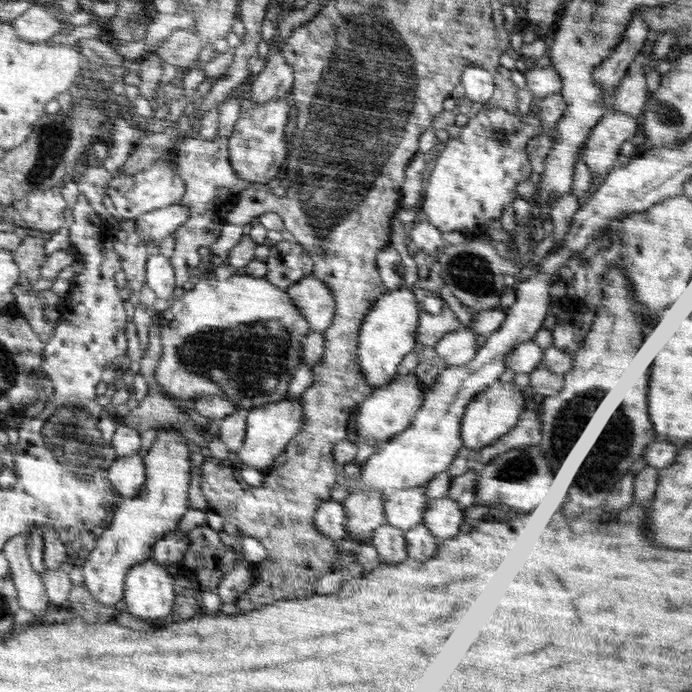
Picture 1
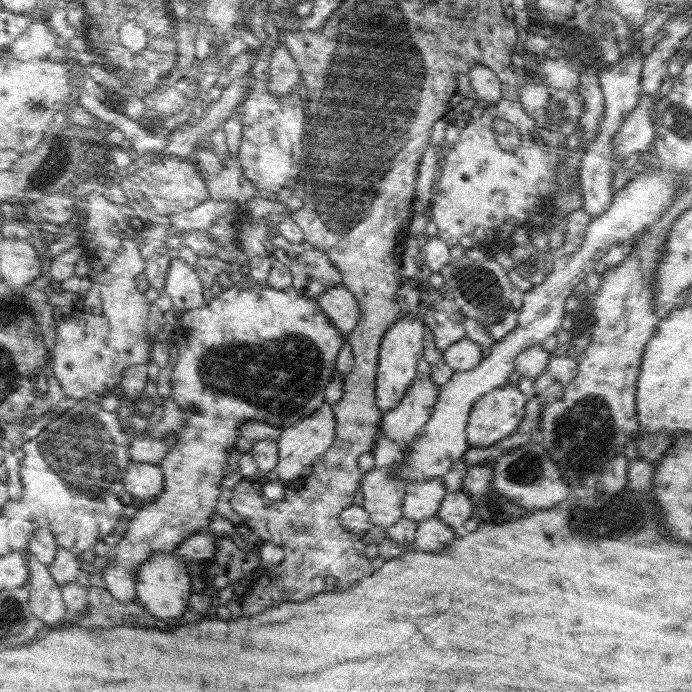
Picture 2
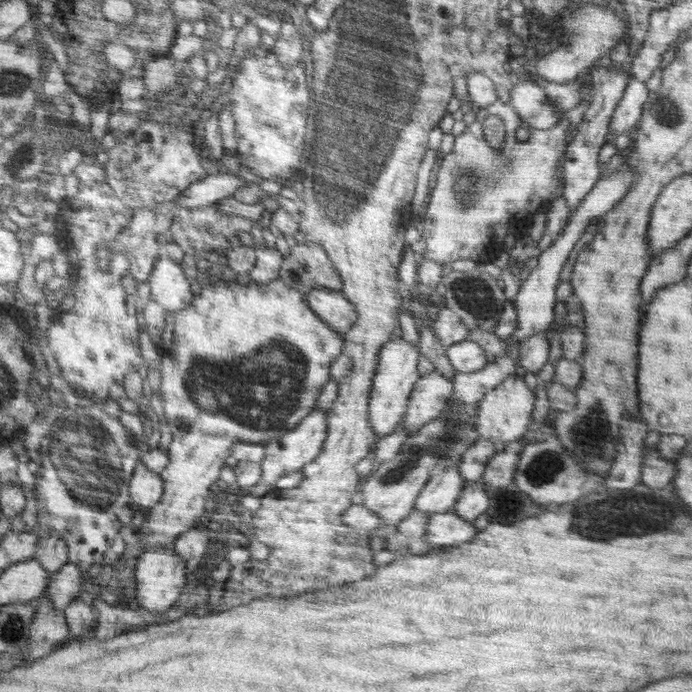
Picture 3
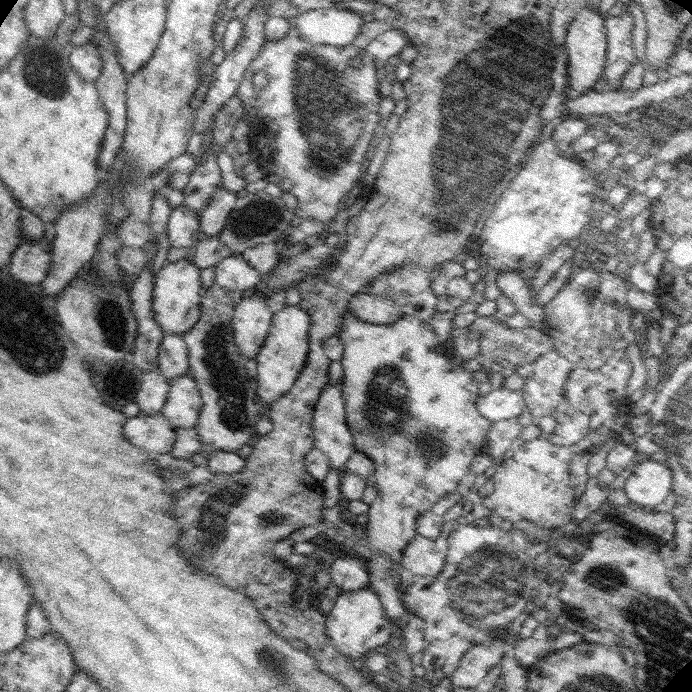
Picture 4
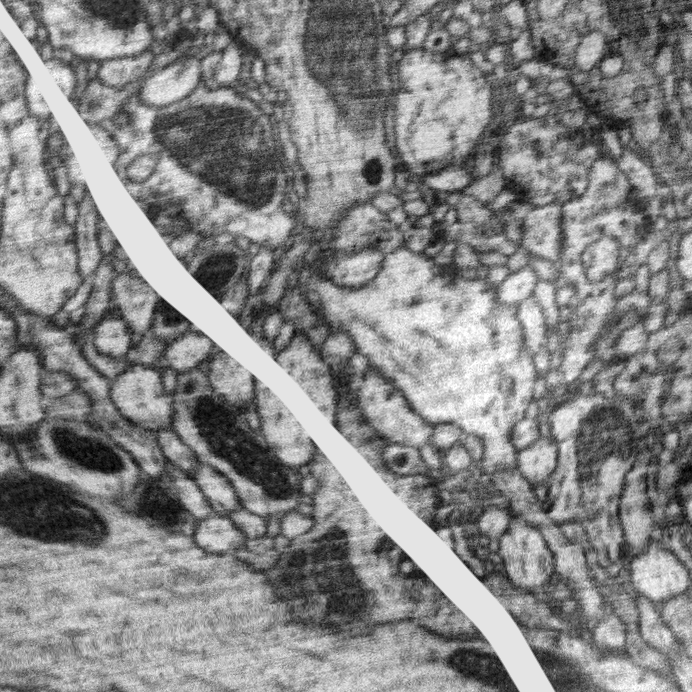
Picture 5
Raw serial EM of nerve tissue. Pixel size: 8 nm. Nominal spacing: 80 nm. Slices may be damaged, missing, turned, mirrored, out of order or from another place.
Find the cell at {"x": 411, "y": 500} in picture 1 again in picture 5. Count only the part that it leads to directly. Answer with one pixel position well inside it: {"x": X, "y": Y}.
{"x": 221, "y": 497}

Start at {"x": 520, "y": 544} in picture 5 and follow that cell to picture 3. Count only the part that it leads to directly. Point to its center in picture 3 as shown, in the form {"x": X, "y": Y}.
{"x": 161, "y": 576}

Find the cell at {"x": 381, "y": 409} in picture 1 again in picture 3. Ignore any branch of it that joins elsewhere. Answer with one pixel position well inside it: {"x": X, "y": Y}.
{"x": 429, "y": 400}

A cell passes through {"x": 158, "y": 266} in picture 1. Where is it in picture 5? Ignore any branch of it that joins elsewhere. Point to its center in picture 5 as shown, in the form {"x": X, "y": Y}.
{"x": 520, "y": 285}

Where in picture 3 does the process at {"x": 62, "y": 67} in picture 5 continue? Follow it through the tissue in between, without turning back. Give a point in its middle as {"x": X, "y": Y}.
{"x": 625, "y": 119}

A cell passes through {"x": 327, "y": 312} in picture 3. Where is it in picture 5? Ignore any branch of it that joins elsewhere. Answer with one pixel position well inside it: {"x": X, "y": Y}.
{"x": 353, "y": 271}

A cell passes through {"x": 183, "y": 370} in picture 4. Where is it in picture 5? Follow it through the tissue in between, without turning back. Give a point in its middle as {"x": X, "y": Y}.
{"x": 175, "y": 452}

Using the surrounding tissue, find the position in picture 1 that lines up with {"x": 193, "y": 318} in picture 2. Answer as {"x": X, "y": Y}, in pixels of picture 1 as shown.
{"x": 170, "y": 310}

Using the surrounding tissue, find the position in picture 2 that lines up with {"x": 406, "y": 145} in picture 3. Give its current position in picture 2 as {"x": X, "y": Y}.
{"x": 409, "y": 135}

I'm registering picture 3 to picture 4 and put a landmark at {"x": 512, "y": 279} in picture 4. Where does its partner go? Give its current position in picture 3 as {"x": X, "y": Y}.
{"x": 248, "y": 177}

